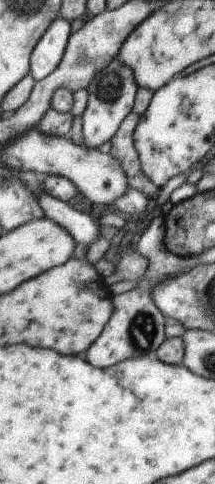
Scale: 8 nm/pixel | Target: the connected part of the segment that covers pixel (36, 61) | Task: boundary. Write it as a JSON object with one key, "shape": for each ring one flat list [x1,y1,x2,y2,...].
{"shape":[[55,17,55,21,47,27,47,31,31,52,30,74,35,82,41,81,57,69,69,43,69,37,70,22,63,17]]}

